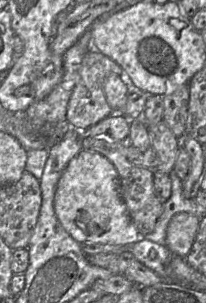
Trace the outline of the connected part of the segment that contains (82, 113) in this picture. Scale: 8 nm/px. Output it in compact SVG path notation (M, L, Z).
M93 49L86 53L78 73L78 82L73 89L67 109L66 120L72 128L85 131L112 115L113 110L106 100L103 86L110 75L120 76L122 72L123 69L120 65L98 50Z

